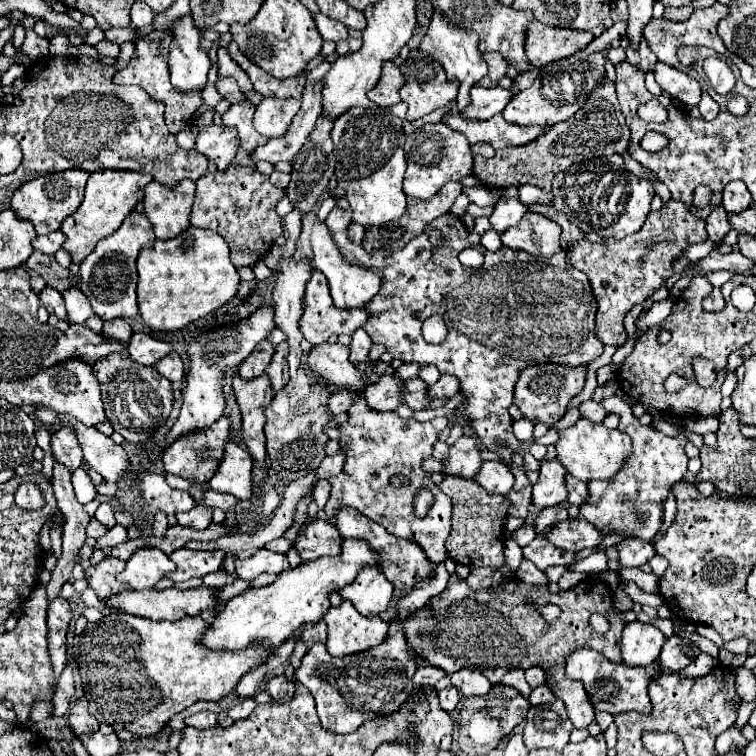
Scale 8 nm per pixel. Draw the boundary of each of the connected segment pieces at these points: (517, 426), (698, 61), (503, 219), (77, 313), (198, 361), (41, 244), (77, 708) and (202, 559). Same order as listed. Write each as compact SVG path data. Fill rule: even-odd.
M520 419L514 421L514 435L520 437L520 441L530 441L532 439L532 431L534 431L534 423L528 419Z
M687 45L681 46L677 51L678 59L684 66L689 67L691 64L696 64L693 65L692 68L698 72L698 75L700 75L703 80L705 79L705 74L702 64L707 57L713 56L714 54L713 49Z
M518 195L516 197L500 197L496 203L496 209L490 217L490 223L498 233L504 233L508 227L516 225L526 213L528 213L528 205L524 205L518 199Z
M76 287L66 289L62 293L62 297L64 297L64 305L66 305L66 313L68 313L70 323L82 325L90 315L94 315L92 309L90 309L88 297L80 289L76 289Z
M270 307L258 309L254 315L250 315L246 321L240 321L238 325L214 329L210 333L198 335L188 341L188 361L190 361L190 373L186 379L186 391L184 391L184 403L180 409L178 421L168 431L162 449L166 449L170 443L180 439L182 435L188 435L198 429L208 429L214 421L222 417L224 411L224 395L220 389L220 383L224 379L224 371L228 367L238 367L252 351L254 347L268 337L268 333L274 329L274 313Z
M54 231L54 233L48 233L48 235L40 235L34 239L34 249L46 253L46 255L54 255L62 243L66 241L64 233L62 231Z
M80 697L70 713L68 713L68 721L70 721L70 727L76 735L82 735L82 733L92 733L92 731L98 731L98 721L88 713L88 701L86 697Z
M176 549L170 553L170 559L176 563L176 571L166 575L172 581L188 581L192 577L204 577L220 569L224 561L222 551L190 551Z

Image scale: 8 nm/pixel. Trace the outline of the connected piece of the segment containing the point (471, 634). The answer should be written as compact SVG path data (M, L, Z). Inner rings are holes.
M586 577L576 587L568 591L560 591L552 595L548 589L532 589L532 585L524 585L520 579L504 581L494 595L486 595L486 591L472 591L466 581L456 581L446 587L440 595L436 595L430 607L416 611L404 623L404 633L408 645L416 649L430 665L444 669L446 673L454 673L462 667L476 669L488 677L490 683L500 683L508 669L520 667L528 669L532 665L540 665L546 671L546 683L552 693L564 701L568 717L574 727L586 729L594 721L594 707L588 701L586 691L580 687L560 687L558 683L566 679L564 675L564 661L570 653L580 647L600 649L606 659L620 663L620 635L626 623L622 621L620 613L610 615L610 631L596 633L590 627L590 615L600 613L608 615L612 611L612 593L604 581L598 577ZM532 599L534 605L526 603ZM554 603L562 609L562 615L556 621L546 621L538 617L536 605Z

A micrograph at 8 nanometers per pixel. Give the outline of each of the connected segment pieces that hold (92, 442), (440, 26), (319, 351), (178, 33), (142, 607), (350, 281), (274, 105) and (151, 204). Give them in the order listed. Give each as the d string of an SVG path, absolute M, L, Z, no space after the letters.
M36 407L34 417L38 421L42 421L46 427L60 423L62 427L70 427L76 433L76 439L80 441L84 459L90 463L90 467L100 473L104 477L104 481L112 481L112 483L120 483L126 479L128 475L128 455L126 451L116 445L110 437L102 435L98 429L94 427L86 427L80 421L76 421L76 417L68 417L68 415L56 415L52 409L48 407Z
M434 11L432 19L430 19L430 27L420 43L422 51L428 51L438 63L442 63L446 75L450 79L458 79L460 81L460 91L458 91L458 109L464 109L470 103L470 89L482 79L486 77L488 69L486 69L486 61L482 59L482 53L478 51L478 37L476 33L472 33L470 29L460 29L456 25L452 25L440 11Z
M322 343L308 353L308 365L312 373L320 375L328 383L338 385L340 389L354 389L360 395L366 387L366 375L350 363L348 355L348 347L340 343Z
M184 15L174 23L174 39L168 65L170 81L180 91L206 87L206 75L212 63L200 49L200 39L202 31L194 27L190 15Z
M198 587L198 589L166 589L166 591L154 591L154 589L144 589L144 591L124 591L112 599L106 601L106 605L120 609L122 613L130 613L130 615L140 615L146 619L154 619L154 621L176 621L188 615L200 615L206 609L212 609L218 605L216 601L216 589L208 589L208 587Z
M306 213L302 217L302 233L300 233L300 239L296 243L296 251L294 251L292 257L296 261L302 261L306 257L312 269L318 269L318 271L322 271L326 275L328 285L330 285L330 295L332 295L334 303L338 307L342 307L342 309L364 307L378 293L378 289L380 289L380 277L378 277L378 273L348 263L344 259L344 255L340 253L340 249L336 247L336 243L332 241L332 235L330 235L326 223L320 221L316 217L316 213Z
M262 99L254 113L254 127L266 137L280 137L288 131L300 109L298 99Z
M190 179L174 187L152 181L152 185L144 189L144 215L154 225L156 239L172 239L190 227L188 217L194 203L194 191L196 183Z

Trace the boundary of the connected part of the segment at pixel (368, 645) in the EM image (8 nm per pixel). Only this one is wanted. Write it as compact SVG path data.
M342 601L340 607L330 607L324 615L328 623L328 653L332 657L344 657L378 647L388 637L388 623L378 615L360 615L350 601Z

